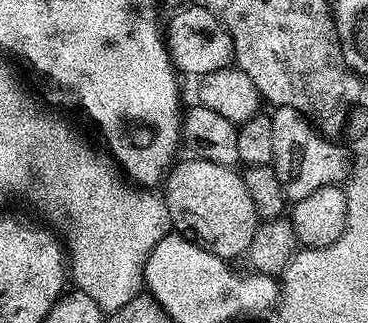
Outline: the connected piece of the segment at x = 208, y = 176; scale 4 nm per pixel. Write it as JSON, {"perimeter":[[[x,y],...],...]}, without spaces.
{"perimeter":[[[180,159],[165,176],[165,199],[171,228],[222,260],[231,262],[234,256],[242,257],[257,227],[253,198],[249,198],[249,190],[245,190],[242,175],[235,168],[217,166],[217,162],[187,159],[191,160]]]}

